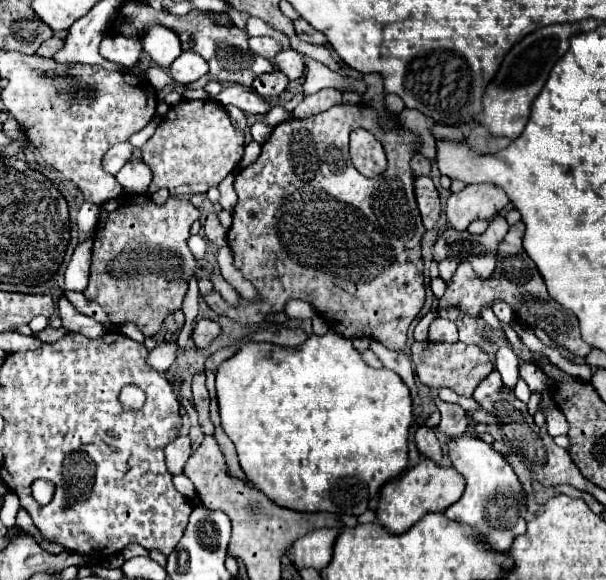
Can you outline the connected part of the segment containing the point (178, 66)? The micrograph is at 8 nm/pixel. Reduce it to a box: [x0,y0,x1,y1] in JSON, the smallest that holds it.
[169,51,209,85]

